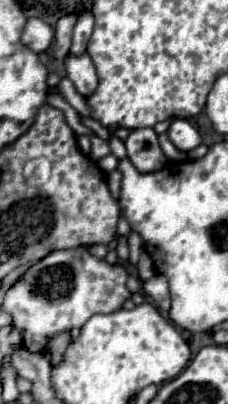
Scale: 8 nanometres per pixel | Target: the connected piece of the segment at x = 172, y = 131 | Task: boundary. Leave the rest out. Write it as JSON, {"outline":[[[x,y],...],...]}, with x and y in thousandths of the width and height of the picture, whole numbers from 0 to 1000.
{"outline":[[[763,295],[737,319],[737,344],[798,374],[842,374],[877,359],[868,324],[816,295]]]}

